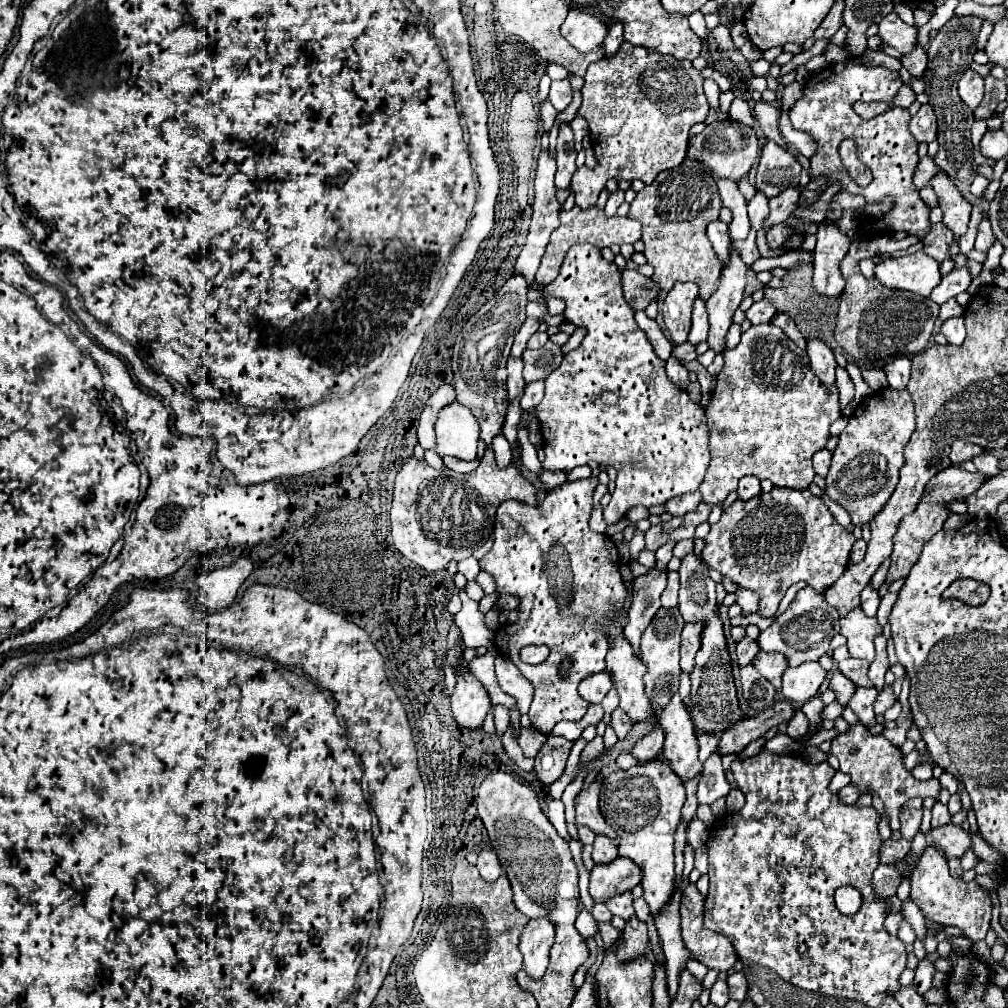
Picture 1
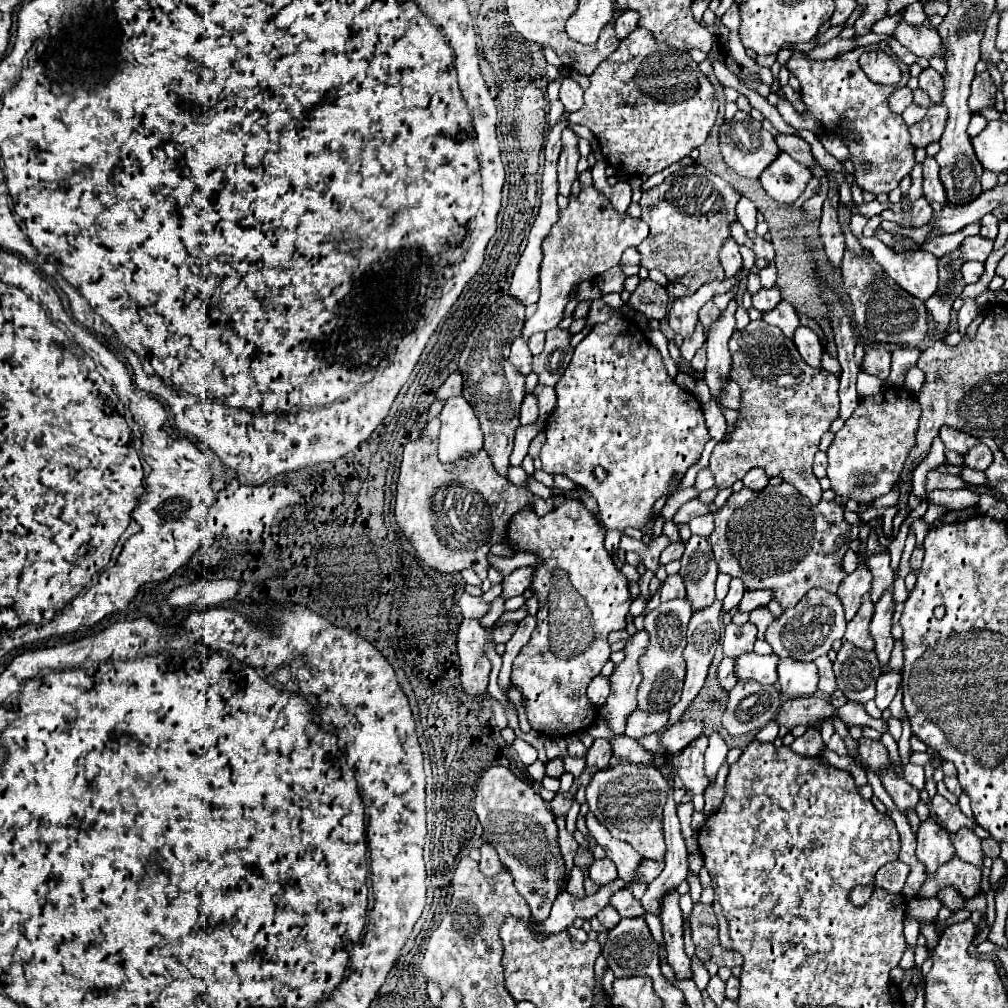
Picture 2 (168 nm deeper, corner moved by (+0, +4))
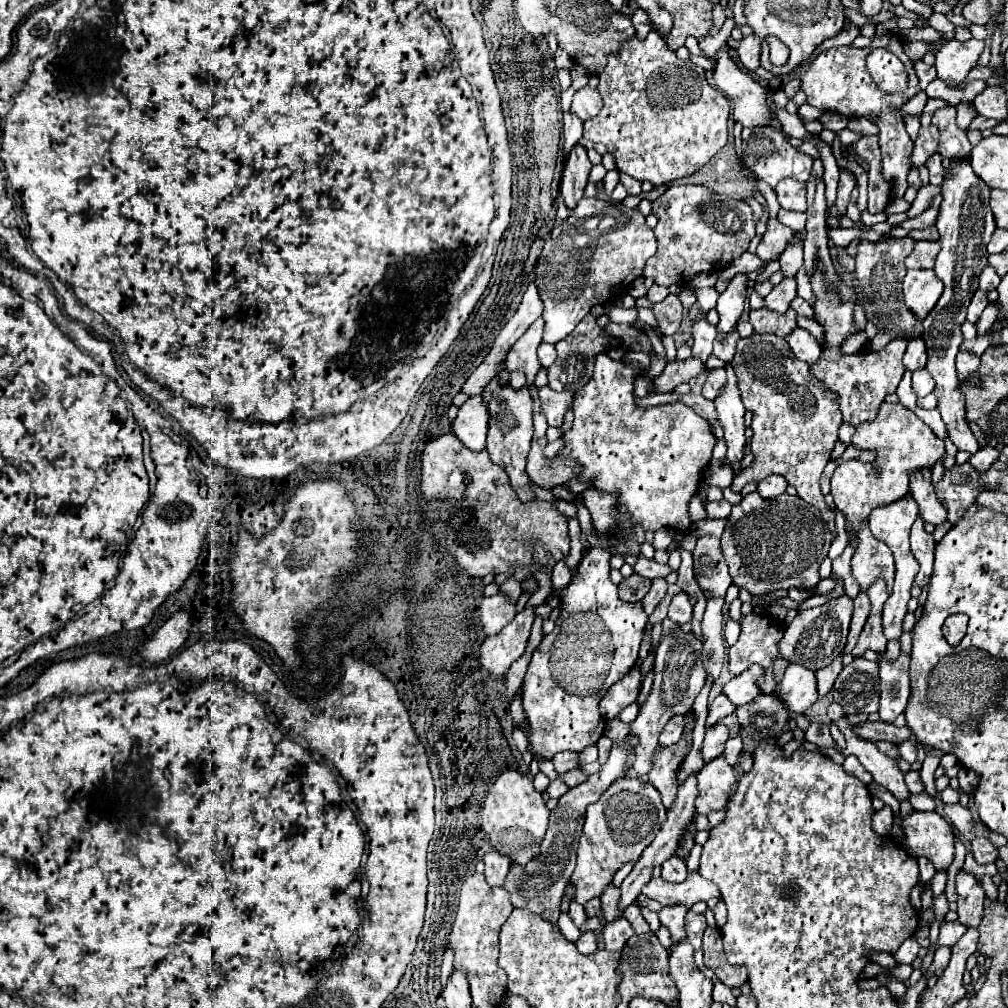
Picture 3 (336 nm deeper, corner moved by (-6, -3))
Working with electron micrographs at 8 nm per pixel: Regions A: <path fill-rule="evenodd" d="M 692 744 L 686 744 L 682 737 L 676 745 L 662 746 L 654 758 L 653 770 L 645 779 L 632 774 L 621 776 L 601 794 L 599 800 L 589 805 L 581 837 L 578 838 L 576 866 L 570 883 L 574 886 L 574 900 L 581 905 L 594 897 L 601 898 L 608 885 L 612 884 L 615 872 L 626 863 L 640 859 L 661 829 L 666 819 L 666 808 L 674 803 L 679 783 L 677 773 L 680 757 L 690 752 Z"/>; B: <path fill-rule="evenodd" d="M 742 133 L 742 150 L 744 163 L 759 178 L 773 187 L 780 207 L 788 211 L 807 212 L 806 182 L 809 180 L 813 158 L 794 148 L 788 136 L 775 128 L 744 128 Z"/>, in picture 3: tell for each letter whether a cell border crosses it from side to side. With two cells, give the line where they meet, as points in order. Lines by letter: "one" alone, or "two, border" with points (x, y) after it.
A: two, border (645, 779), (660, 794), (662, 804), (666, 807)
B: two, border (805, 183), (785, 177), (773, 187)

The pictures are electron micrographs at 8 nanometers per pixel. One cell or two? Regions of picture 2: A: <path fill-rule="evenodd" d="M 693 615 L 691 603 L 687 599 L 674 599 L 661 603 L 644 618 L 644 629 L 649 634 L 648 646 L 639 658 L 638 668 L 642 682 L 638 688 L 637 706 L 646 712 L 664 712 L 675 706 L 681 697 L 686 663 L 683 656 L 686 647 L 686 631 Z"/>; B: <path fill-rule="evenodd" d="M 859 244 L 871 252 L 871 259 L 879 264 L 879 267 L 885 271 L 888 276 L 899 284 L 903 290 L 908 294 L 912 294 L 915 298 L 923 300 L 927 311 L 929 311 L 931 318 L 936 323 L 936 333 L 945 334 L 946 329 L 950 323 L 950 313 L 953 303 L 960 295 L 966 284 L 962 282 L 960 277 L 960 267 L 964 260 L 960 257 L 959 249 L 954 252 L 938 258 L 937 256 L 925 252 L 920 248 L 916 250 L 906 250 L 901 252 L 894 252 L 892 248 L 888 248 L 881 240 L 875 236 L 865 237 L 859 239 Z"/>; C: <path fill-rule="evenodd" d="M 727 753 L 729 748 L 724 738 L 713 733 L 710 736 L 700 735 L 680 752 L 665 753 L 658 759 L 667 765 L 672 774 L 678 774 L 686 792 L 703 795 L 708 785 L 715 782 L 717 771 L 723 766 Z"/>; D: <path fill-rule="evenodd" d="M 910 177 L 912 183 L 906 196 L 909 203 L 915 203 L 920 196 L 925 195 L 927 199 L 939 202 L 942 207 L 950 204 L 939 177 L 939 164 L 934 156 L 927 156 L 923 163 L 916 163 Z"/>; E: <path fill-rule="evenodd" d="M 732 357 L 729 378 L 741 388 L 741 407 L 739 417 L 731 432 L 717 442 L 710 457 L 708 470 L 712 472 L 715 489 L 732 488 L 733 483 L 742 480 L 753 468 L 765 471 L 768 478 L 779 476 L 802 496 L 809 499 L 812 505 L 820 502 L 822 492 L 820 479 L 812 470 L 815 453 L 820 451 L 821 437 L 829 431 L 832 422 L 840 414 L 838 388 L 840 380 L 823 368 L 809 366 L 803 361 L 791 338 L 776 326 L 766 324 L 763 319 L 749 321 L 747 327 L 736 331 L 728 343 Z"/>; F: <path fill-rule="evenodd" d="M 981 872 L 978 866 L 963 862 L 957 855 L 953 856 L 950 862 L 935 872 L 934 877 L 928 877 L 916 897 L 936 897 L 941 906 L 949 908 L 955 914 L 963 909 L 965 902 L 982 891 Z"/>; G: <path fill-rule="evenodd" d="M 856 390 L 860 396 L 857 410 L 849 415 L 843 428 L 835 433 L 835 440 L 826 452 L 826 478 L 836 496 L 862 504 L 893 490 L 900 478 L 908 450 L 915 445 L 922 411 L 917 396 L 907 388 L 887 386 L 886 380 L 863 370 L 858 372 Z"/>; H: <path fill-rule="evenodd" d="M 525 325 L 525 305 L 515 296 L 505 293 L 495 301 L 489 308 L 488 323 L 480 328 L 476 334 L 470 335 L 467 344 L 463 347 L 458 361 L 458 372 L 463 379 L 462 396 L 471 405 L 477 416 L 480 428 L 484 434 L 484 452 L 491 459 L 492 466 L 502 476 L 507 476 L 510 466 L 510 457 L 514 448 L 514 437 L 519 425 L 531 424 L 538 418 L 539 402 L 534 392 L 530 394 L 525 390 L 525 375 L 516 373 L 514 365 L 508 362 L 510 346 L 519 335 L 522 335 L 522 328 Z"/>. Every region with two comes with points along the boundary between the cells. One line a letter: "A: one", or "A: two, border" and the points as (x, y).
A: one
B: two, border (938, 259), (937, 289), (924, 301)
C: two, border (708, 736), (707, 746), (703, 755), (703, 770), (708, 784)
D: two, border (922, 163), (921, 187), (924, 194)
E: one
F: two, border (936, 896), (945, 885), (951, 885), (968, 899)
G: two, border (887, 386), (877, 393), (860, 398)
H: two, border (526, 393), (522, 397), (519, 407), (518, 420), (520, 424)

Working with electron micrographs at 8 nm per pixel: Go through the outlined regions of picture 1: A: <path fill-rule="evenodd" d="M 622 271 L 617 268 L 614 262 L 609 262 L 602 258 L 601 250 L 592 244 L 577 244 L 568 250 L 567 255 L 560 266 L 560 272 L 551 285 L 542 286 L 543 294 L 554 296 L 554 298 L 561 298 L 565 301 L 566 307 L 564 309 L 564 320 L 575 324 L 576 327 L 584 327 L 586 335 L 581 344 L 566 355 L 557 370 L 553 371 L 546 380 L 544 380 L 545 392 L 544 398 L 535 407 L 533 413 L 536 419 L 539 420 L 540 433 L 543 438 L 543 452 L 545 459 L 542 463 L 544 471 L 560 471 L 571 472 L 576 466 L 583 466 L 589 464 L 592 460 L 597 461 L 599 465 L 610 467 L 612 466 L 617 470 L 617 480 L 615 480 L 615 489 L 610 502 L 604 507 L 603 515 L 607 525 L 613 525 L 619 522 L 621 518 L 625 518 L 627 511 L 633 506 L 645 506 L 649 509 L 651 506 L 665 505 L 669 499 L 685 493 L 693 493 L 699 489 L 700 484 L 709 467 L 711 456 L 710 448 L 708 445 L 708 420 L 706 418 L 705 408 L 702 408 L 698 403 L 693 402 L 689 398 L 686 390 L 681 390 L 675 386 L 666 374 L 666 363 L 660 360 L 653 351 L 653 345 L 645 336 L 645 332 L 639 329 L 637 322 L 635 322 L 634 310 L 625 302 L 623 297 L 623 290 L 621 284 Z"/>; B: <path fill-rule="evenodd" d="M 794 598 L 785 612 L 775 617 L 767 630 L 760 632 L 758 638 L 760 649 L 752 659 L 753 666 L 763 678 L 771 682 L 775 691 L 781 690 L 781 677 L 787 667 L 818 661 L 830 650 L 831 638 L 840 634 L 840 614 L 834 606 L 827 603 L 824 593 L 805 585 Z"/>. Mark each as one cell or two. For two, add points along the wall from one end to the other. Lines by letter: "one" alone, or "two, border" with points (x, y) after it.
A: one
B: two, border (759, 649), (779, 652), (788, 666)

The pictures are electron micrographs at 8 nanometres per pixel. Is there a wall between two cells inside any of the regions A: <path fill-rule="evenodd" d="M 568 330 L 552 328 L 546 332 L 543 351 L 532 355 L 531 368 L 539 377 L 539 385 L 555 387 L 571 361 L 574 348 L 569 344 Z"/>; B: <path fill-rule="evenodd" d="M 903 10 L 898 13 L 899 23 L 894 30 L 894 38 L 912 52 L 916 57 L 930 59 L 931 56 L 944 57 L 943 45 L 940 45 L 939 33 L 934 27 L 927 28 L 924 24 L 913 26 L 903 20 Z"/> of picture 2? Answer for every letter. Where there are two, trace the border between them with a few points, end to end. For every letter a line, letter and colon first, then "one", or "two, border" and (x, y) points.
A: one
B: one

